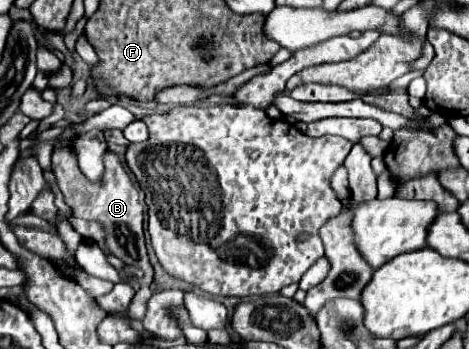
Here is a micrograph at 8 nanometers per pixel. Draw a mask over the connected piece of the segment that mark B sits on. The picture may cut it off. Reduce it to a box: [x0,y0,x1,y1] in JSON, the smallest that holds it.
[52,143,154,277]

